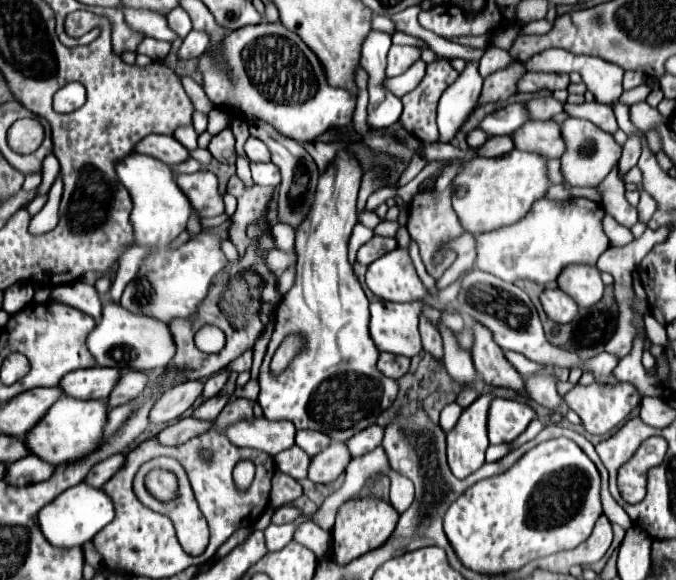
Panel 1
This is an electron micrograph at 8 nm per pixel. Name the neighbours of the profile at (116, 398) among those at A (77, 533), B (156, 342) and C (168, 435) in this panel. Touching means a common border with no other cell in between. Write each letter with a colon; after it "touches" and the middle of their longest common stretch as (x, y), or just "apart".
A: apart
B: touches (136, 370)
C: apart

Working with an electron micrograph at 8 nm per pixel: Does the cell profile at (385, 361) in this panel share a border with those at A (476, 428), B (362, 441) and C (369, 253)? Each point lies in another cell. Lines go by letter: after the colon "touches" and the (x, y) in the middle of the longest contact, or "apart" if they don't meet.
A: apart
B: apart
C: apart

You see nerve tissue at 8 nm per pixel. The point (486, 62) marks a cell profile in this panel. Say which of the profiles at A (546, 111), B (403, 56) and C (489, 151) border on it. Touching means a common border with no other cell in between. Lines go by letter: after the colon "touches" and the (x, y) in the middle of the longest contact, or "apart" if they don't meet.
A: apart
B: apart
C: apart

